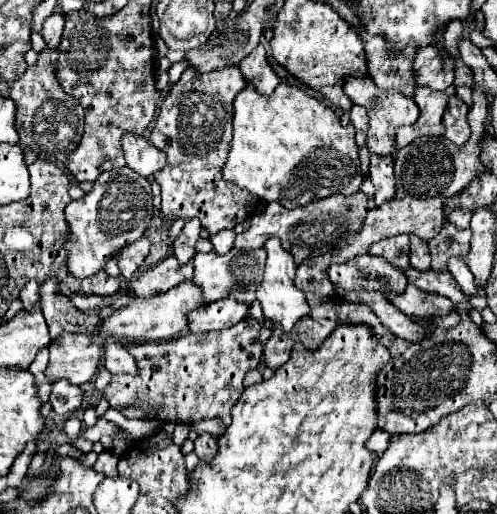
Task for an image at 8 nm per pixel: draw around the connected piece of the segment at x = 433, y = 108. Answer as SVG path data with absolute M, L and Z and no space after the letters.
M450 86L446 92L434 92L430 88L416 88L414 102L420 108L420 116L412 126L400 126L396 130L392 158L396 158L396 154L404 146L408 146L412 140L416 140L420 136L442 136L444 134L442 114L444 114L444 108L448 106L448 98L452 94L456 94L454 86Z

